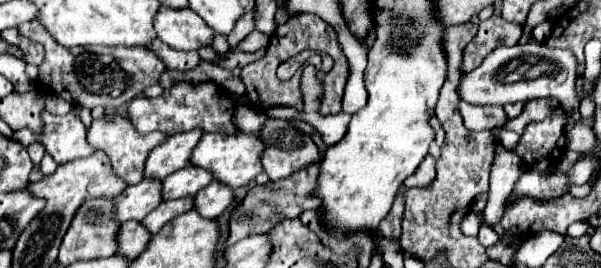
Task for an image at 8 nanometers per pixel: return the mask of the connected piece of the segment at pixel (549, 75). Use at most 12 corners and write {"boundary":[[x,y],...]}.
{"boundary":[[544,43],[494,49],[464,73],[470,105],[558,99],[580,123],[576,61]]}

